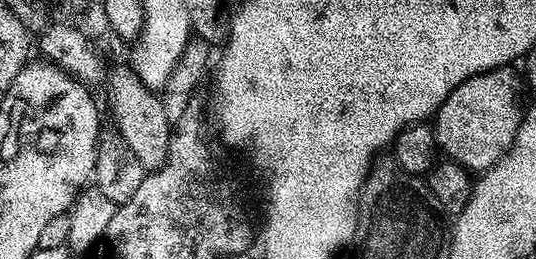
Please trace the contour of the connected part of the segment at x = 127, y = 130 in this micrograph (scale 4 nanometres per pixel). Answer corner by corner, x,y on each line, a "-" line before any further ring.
131,66
116,67
107,72
108,103
112,106
112,115
116,118
116,127
120,130
119,138
128,147
139,166
145,172
159,171
168,157
168,146
172,140
173,124
168,121
168,111
160,104
155,90
149,90
139,79

